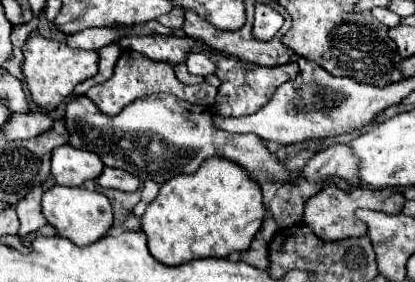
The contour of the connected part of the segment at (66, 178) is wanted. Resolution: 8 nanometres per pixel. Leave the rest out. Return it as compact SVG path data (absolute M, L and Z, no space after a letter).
M63 144L53 150L51 174L61 186L83 186L85 180L93 180L103 172L103 162L97 154L87 150L77 150Z

